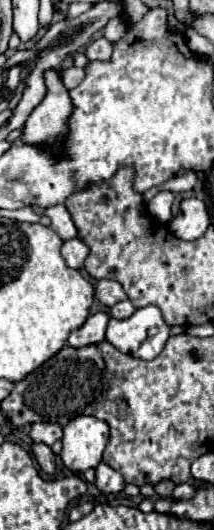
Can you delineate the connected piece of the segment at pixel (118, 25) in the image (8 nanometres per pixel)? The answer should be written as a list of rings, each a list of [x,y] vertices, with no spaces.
[[[123,18],[109,20],[107,28],[103,30],[105,38],[107,38],[107,40],[111,40],[111,42],[119,42],[119,40],[125,36],[125,32],[127,32],[127,24],[125,24],[125,20],[123,20]]]

